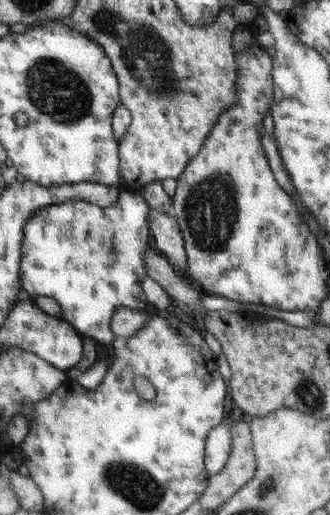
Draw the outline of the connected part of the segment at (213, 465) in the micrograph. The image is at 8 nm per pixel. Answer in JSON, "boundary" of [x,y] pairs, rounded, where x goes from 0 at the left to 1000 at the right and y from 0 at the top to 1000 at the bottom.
{"boundary":[[[697,823],[652,827],[621,858],[621,911],[636,922],[658,922],[694,891],[703,854]]]}

